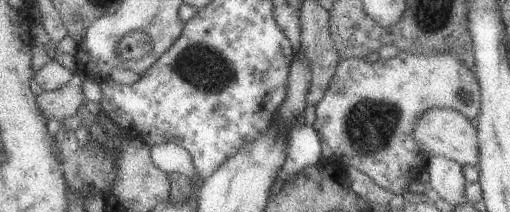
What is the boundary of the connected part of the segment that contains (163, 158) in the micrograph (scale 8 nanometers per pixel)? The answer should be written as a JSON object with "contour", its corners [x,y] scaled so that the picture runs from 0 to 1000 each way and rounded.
{"contour":[[[337,670],[294,684],[296,764],[324,807],[324,821],[355,821],[371,844],[388,844],[375,731],[367,708]]]}

